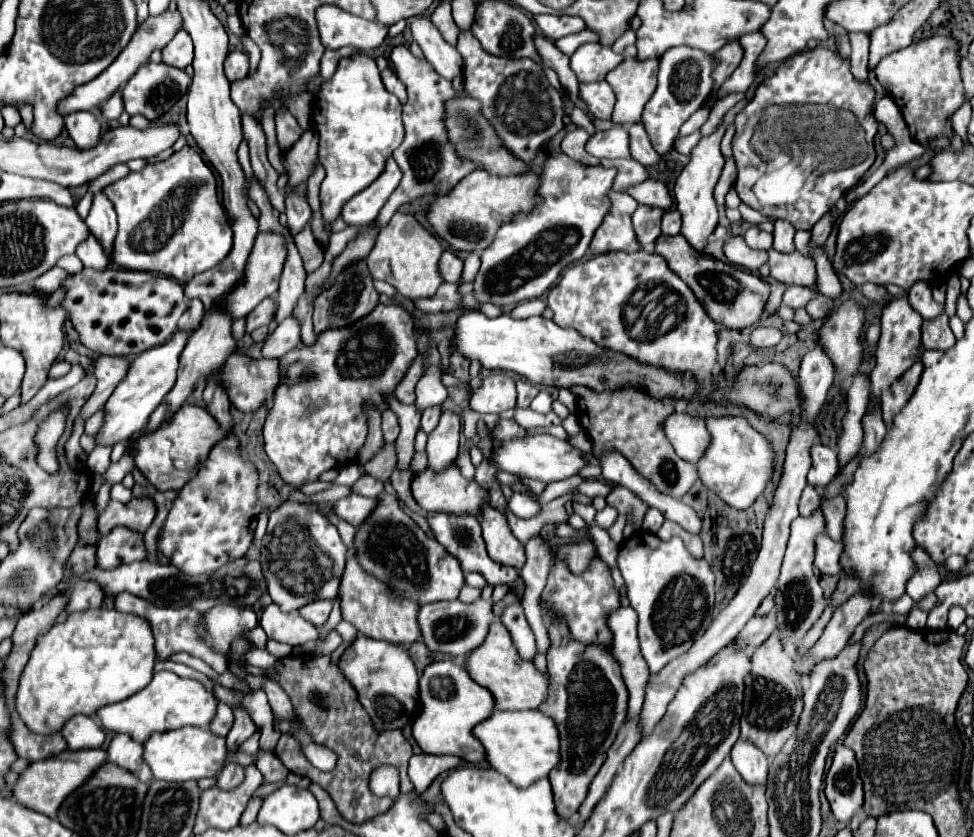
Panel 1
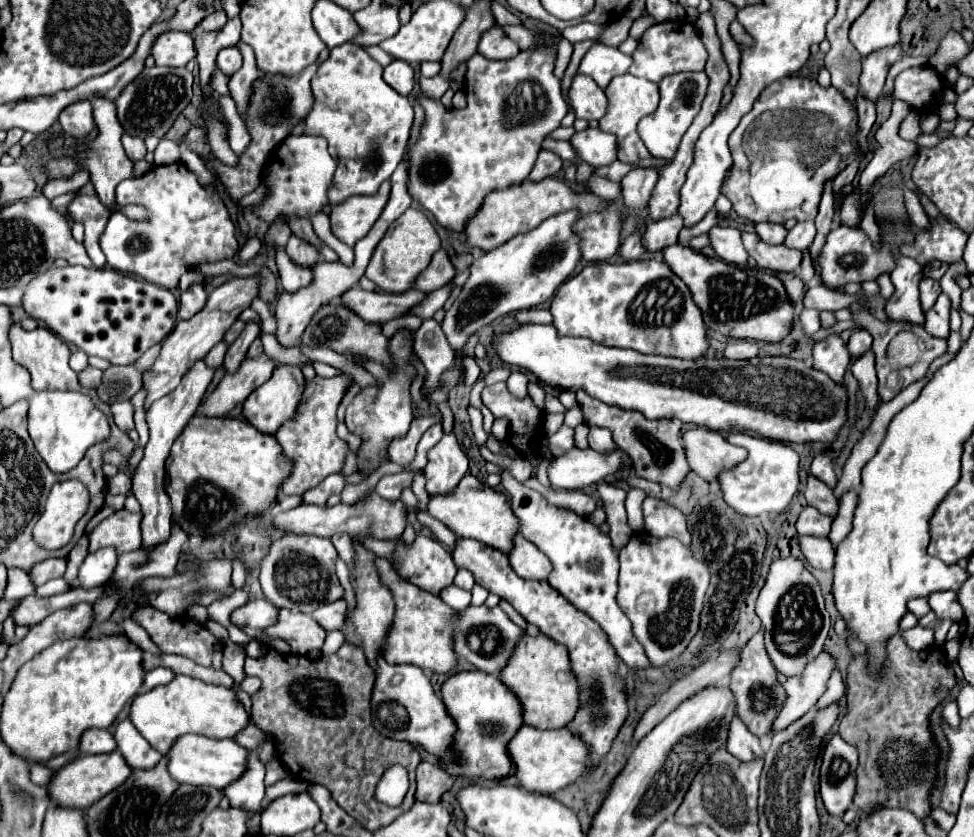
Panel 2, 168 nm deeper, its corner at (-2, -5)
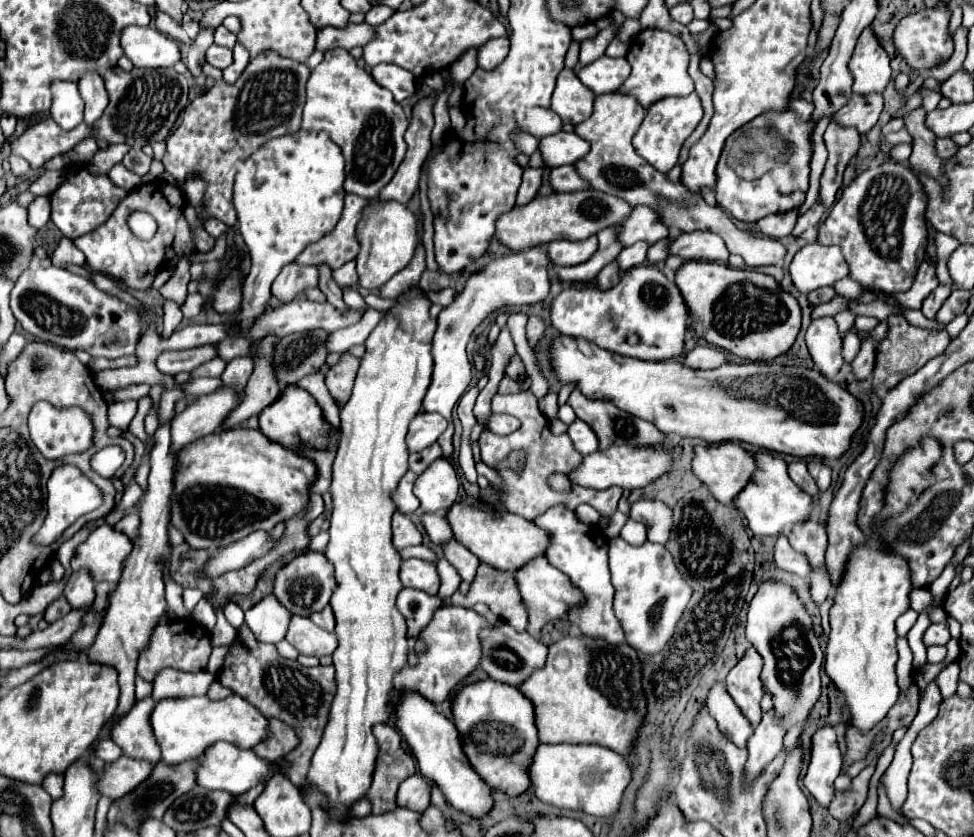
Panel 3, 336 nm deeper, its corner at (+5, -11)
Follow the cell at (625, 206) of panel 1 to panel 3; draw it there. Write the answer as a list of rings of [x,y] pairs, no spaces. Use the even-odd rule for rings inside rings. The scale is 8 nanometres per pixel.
[[[597,236],[579,240],[579,242],[555,240],[555,242],[549,242],[547,256],[555,266],[575,266],[579,262],[589,260],[589,256],[593,256],[595,250],[597,250]]]

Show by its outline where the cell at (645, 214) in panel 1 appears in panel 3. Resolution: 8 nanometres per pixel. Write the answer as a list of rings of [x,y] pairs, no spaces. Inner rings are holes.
[[[611,262],[611,264],[607,264],[599,274],[597,274],[597,288],[599,290],[609,290],[609,288],[613,288],[615,284],[619,282],[619,266],[617,266],[617,262]]]

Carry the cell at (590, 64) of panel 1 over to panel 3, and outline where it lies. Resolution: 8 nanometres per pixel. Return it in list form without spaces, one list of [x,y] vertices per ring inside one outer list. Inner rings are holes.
[[[601,56],[593,64],[577,72],[579,80],[595,94],[615,92],[625,82],[625,78],[629,78],[629,74],[631,66],[625,58],[609,58],[609,56]]]

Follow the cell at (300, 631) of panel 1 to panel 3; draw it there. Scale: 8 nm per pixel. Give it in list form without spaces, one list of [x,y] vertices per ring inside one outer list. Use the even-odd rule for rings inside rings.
[[[295,616],[291,620],[287,642],[293,644],[305,656],[331,656],[337,650],[337,636],[333,632],[315,626],[309,616]]]

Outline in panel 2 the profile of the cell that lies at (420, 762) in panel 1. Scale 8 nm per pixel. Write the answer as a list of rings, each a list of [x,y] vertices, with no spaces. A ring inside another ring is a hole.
[[[420,762],[416,768],[416,800],[436,804],[440,796],[454,784],[454,776],[450,776],[438,764]]]

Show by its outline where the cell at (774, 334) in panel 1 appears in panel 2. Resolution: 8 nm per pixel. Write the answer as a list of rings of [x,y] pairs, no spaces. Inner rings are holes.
[[[752,340],[730,342],[724,350],[724,358],[732,358],[732,360],[746,360],[746,358],[752,358],[758,354],[760,354],[760,346],[758,346],[758,342],[752,342]]]

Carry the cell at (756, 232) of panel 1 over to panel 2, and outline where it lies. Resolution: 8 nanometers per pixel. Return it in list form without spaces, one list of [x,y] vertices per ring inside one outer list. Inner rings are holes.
[[[762,222],[762,224],[756,224],[756,234],[758,234],[760,240],[764,240],[766,244],[782,244],[788,232],[786,232],[780,224]]]

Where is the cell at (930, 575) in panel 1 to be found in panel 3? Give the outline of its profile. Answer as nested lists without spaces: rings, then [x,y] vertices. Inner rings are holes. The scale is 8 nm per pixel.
[[[909,608],[905,614],[901,614],[901,616],[897,618],[897,634],[899,634],[899,636],[907,636],[907,632],[913,628],[915,620],[917,620],[917,612]]]

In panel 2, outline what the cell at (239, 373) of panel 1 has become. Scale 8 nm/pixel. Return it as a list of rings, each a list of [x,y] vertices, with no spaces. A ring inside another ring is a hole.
[[[278,364],[276,370],[274,370],[274,374],[272,374],[272,378],[266,384],[262,384],[260,388],[256,388],[244,400],[242,414],[260,432],[274,434],[282,426],[282,422],[286,422],[288,418],[292,418],[292,414],[296,410],[296,404],[300,402],[302,390],[304,390],[304,376],[300,372],[300,368],[292,366],[292,364]]]

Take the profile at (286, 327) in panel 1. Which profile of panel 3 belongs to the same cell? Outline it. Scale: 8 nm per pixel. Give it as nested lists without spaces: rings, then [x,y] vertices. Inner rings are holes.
[[[223,386],[213,394],[201,396],[195,404],[177,414],[171,424],[173,456],[187,444],[217,432],[217,428],[221,428],[221,422],[233,410],[233,406],[237,406],[237,402],[239,398],[233,394],[233,390]]]

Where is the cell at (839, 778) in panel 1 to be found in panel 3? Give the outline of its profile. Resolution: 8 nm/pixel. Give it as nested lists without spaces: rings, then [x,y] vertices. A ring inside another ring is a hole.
[[[833,726],[817,728],[811,738],[811,758],[803,782],[821,806],[829,806],[829,802],[833,800],[833,782],[841,772],[841,764],[843,756]]]

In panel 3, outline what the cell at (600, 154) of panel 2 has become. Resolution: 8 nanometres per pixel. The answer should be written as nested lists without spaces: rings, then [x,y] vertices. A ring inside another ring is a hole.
[[[557,132],[539,140],[537,150],[543,156],[545,166],[555,168],[563,164],[575,164],[589,152],[589,144],[575,132]]]

